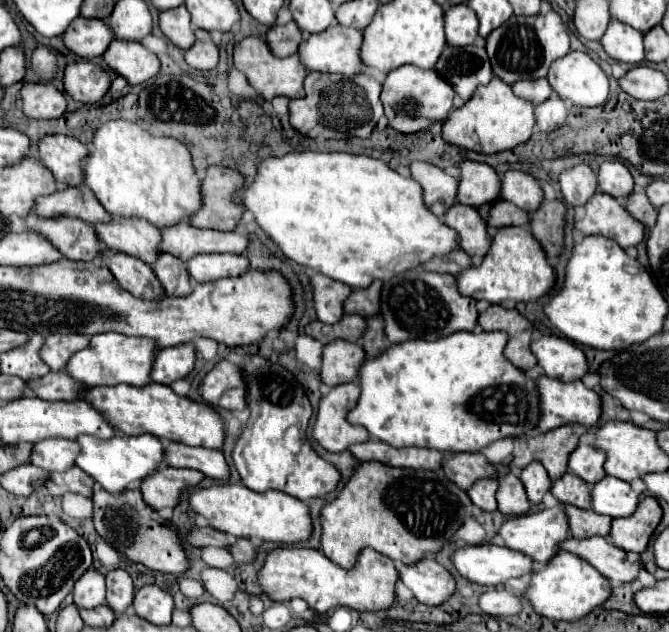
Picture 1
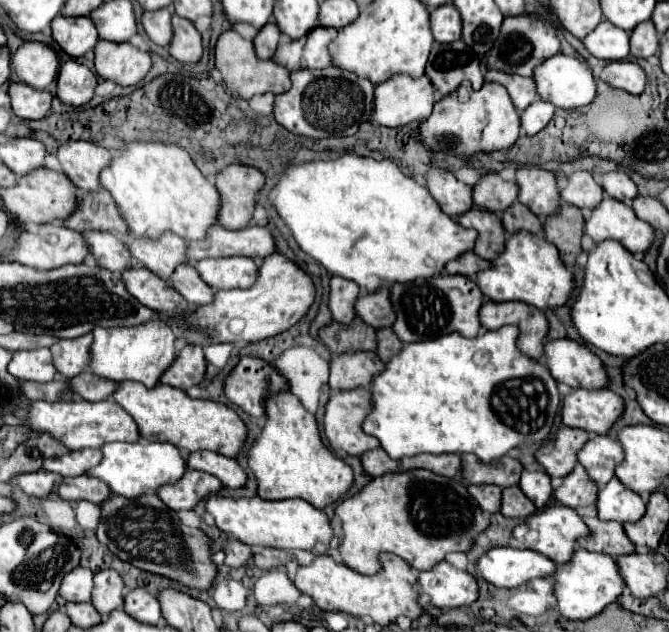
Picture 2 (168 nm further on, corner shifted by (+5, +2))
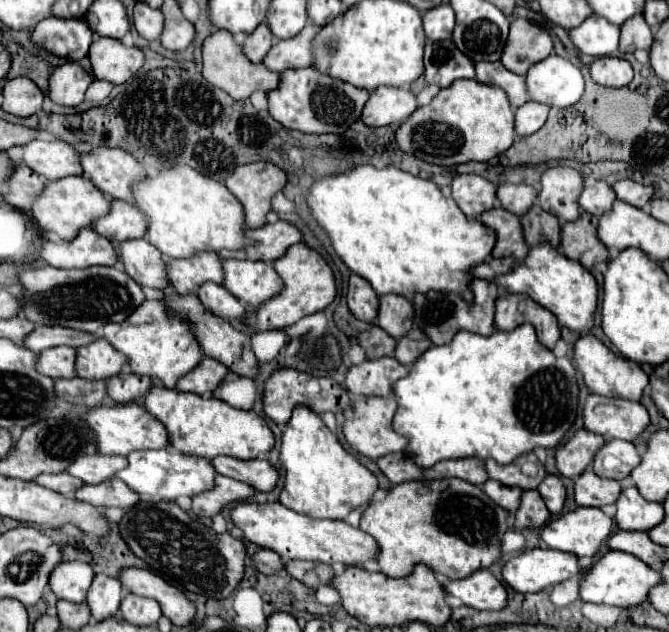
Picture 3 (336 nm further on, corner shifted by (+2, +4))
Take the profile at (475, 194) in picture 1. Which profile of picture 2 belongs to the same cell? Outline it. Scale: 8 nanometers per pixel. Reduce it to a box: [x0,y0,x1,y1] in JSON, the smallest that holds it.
[473,173,519,213]

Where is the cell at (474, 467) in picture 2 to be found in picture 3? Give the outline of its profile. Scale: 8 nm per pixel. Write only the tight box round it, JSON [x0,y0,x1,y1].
[486,453,546,491]

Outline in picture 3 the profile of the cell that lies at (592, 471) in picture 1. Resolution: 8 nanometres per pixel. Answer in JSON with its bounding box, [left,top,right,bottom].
[592,439,640,481]

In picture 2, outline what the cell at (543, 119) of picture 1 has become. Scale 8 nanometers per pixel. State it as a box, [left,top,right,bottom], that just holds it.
[521,99,555,135]

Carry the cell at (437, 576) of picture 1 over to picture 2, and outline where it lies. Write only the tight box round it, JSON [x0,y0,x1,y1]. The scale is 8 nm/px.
[419,561,479,609]

